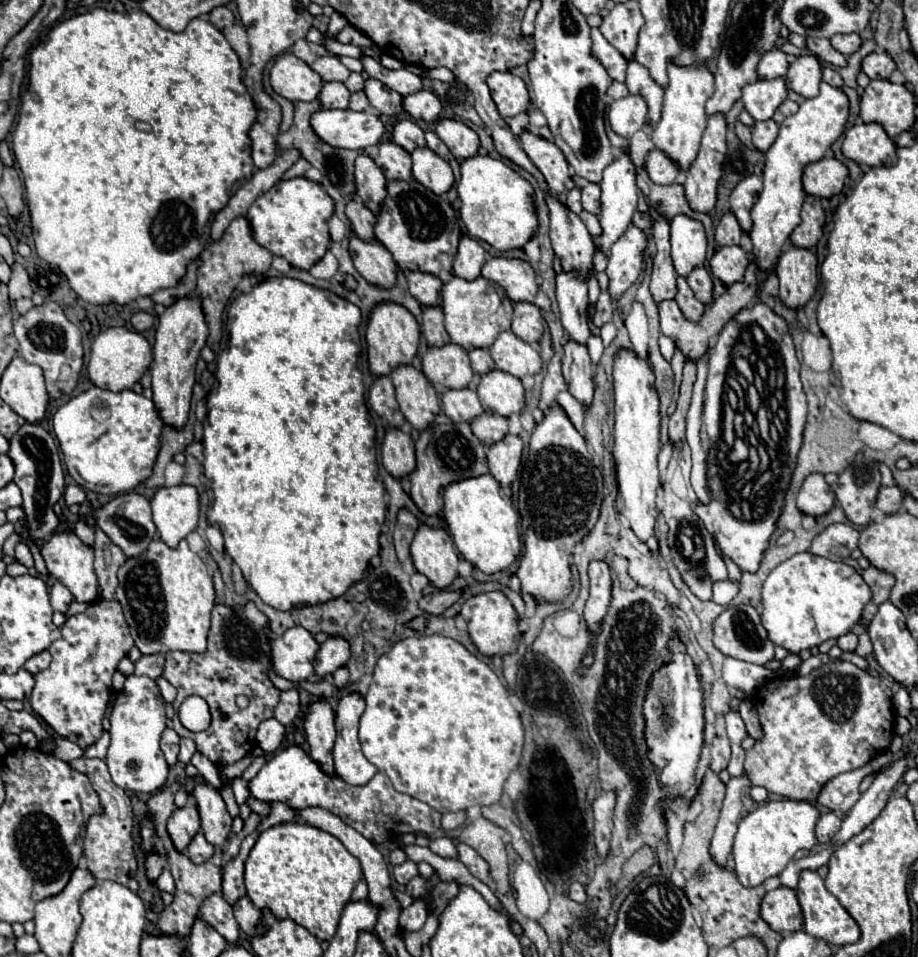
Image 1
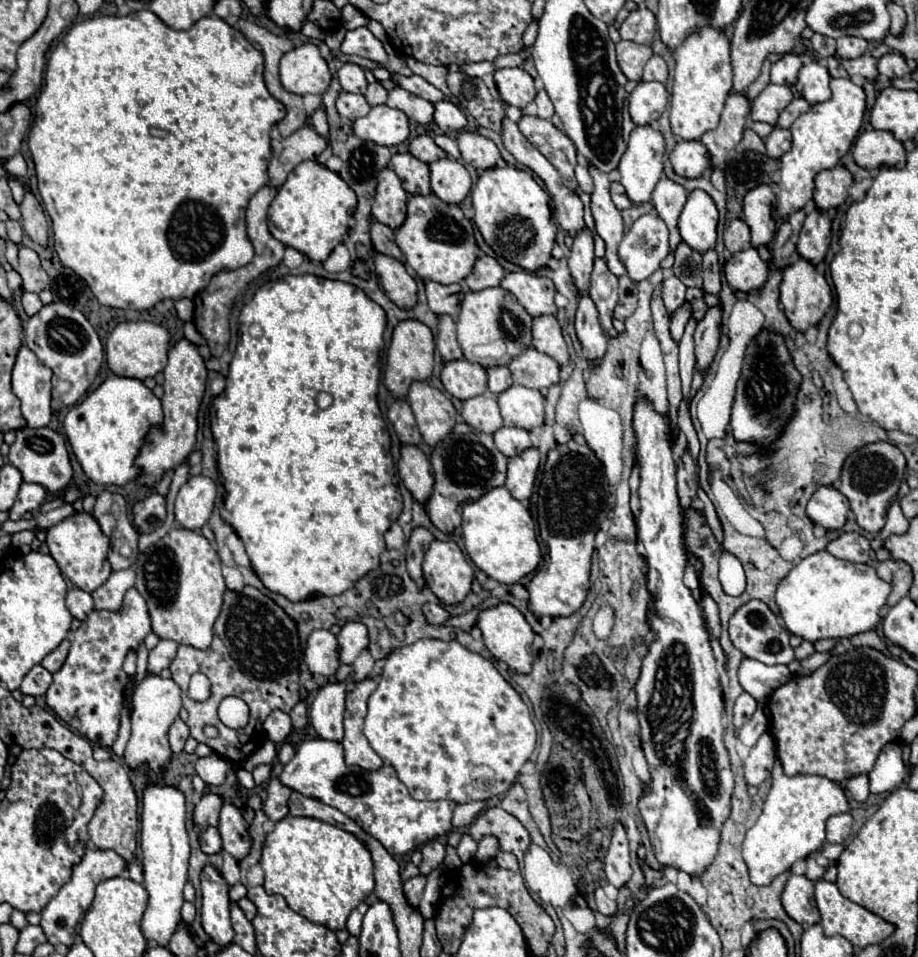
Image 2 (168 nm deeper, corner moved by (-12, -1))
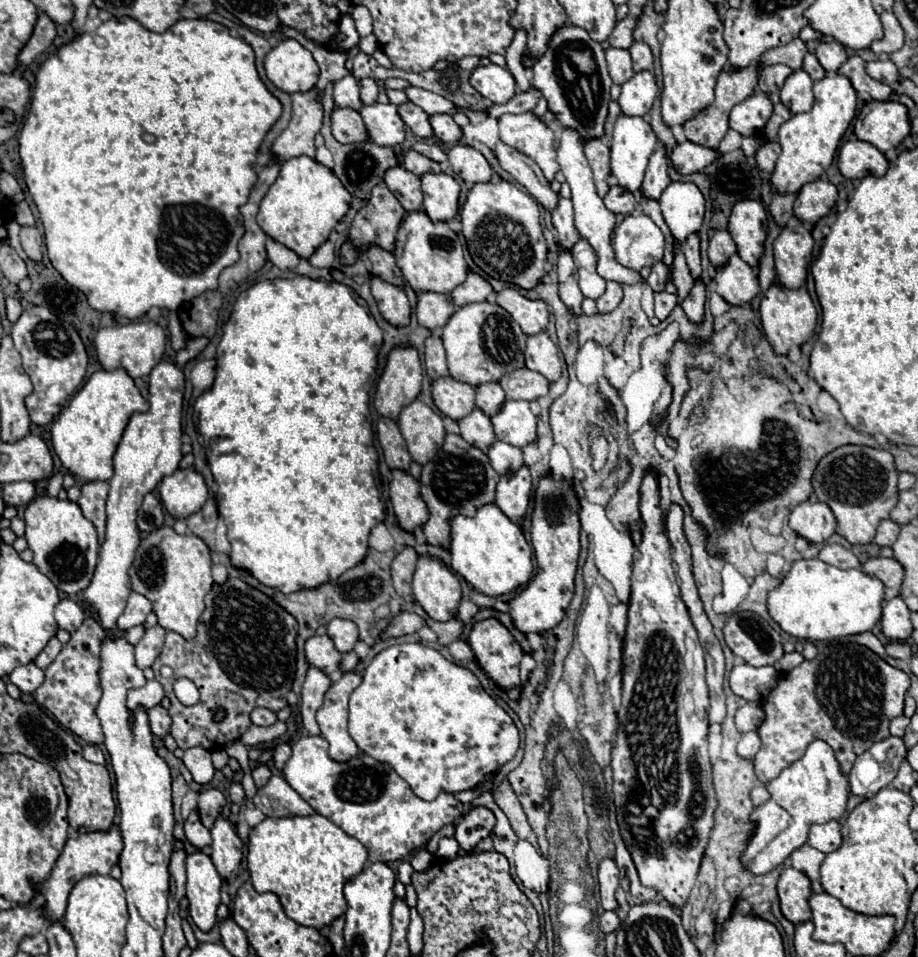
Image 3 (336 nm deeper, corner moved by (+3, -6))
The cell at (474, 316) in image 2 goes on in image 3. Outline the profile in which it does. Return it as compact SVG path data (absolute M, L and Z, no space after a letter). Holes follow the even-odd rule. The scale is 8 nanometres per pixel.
M476 302L458 308L442 328L442 342L446 348L450 376L472 386L498 382L504 374L524 366L526 334L504 308L490 302Z

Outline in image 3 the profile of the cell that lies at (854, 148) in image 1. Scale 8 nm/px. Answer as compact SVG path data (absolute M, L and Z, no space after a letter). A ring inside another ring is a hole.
M848 140L840 146L838 168L850 180L864 176L884 176L888 170L888 160L872 144L862 140Z

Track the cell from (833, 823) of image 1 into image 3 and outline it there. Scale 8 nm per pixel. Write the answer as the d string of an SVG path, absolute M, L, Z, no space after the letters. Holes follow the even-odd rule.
M830 820L826 824L814 824L808 834L808 844L824 854L834 852L842 842L840 836L840 824L836 820Z

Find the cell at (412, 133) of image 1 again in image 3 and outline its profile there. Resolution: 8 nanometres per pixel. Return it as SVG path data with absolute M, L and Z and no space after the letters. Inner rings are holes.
M408 150L408 152L404 154L402 166L404 166L406 170L410 170L412 174L418 174L418 176L420 176L420 174L426 174L426 172L440 172L440 166L438 166L434 160L422 156L422 154L416 152L416 150Z

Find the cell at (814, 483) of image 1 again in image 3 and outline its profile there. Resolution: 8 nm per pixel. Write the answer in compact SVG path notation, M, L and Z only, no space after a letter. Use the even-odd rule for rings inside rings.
M806 500L792 510L790 528L808 542L822 544L836 532L836 518L828 504Z

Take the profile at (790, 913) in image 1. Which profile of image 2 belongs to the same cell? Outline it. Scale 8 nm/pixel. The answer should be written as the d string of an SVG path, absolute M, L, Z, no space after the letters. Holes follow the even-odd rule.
M791 875L785 889L783 889L783 907L801 925L815 925L819 923L819 911L815 907L813 897L815 883L805 875Z

